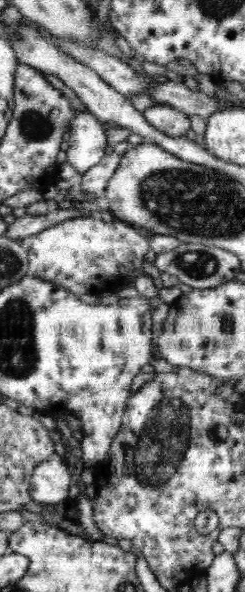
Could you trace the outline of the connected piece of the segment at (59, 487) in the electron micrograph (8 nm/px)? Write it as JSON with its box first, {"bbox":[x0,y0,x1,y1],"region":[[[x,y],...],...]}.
{"bbox":[30,453,71,504],"region":[[[56,453],[35,467],[30,479],[30,497],[42,504],[59,504],[68,500],[71,471],[66,460]]]}

